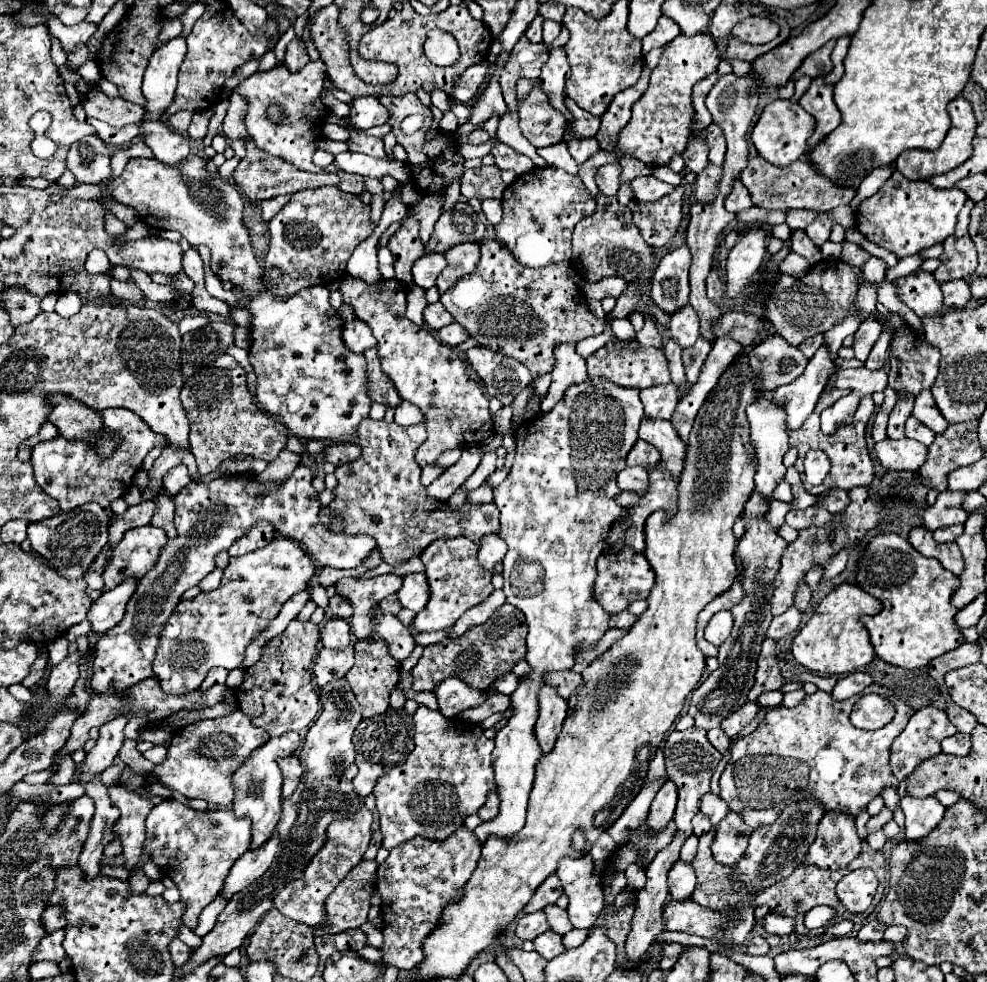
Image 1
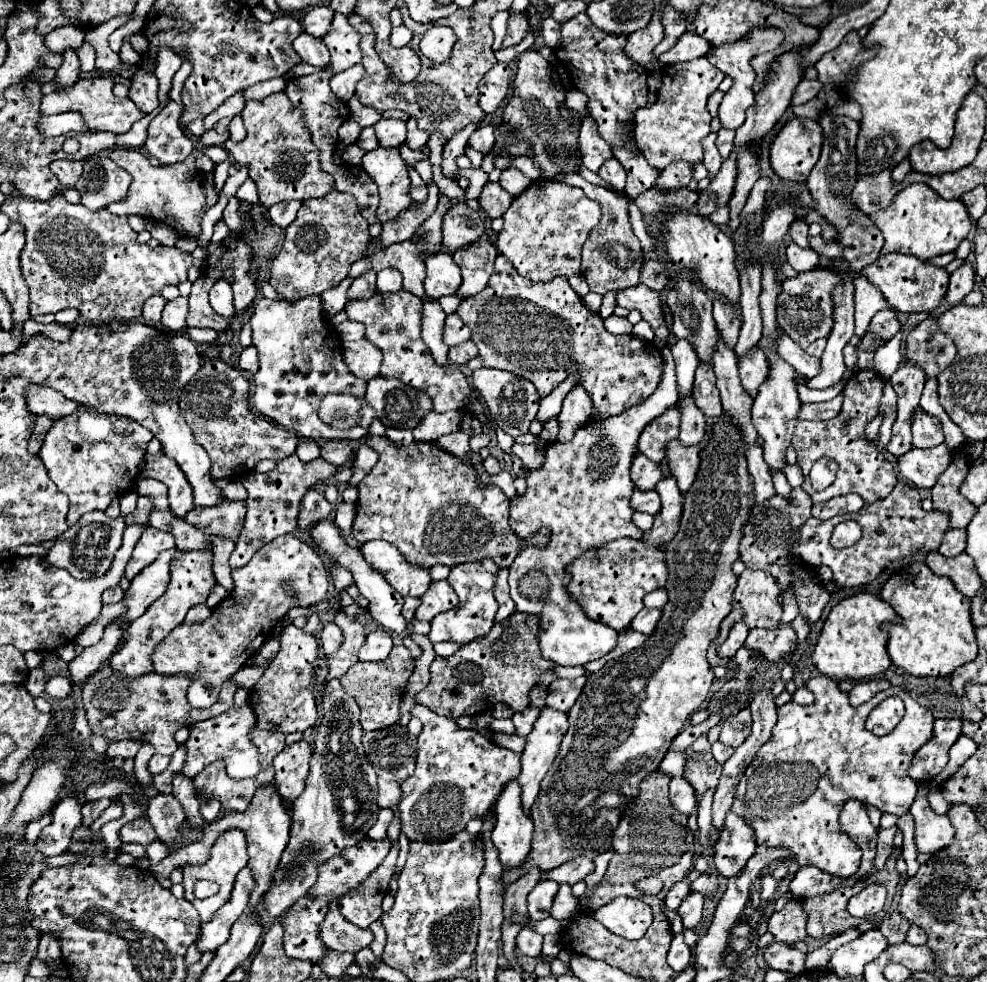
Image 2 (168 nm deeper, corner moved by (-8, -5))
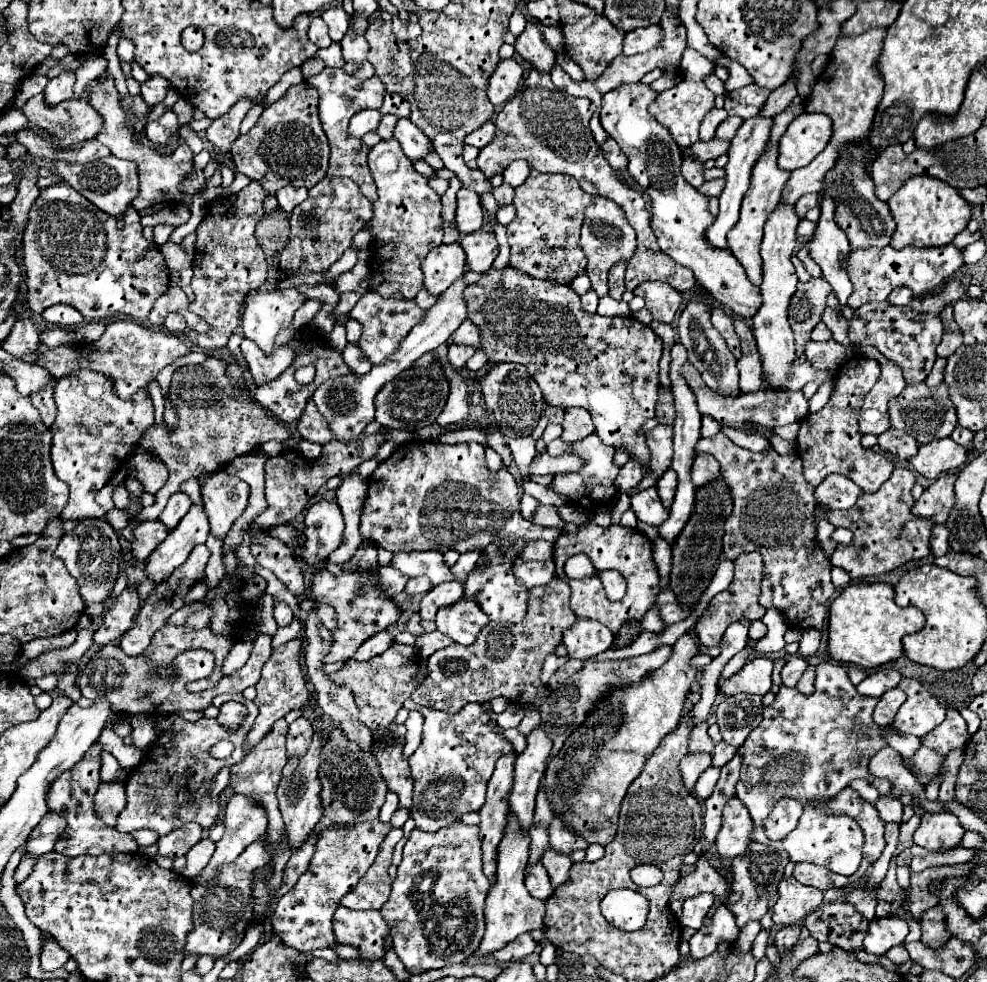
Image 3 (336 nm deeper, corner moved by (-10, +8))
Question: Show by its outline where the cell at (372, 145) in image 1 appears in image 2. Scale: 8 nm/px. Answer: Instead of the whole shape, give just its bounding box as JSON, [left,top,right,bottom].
[362,147,412,223]

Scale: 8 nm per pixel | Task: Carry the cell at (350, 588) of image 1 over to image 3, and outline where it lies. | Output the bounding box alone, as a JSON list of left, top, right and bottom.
[354,632,392,662]

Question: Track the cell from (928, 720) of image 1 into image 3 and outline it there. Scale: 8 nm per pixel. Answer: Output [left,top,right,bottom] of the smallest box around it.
[922,710,970,756]

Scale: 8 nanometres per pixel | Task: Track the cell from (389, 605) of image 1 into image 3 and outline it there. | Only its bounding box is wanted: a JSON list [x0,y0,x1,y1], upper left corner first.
[404,578,432,596]

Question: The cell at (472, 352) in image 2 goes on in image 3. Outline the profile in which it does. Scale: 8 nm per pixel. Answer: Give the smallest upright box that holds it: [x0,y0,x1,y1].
[448,344,474,370]

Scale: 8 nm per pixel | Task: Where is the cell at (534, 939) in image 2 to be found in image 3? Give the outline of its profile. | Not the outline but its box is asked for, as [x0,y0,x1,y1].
[494,934,536,962]

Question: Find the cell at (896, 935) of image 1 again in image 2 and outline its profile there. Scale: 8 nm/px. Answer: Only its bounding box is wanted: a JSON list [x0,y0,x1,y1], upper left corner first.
[906,927,926,945]

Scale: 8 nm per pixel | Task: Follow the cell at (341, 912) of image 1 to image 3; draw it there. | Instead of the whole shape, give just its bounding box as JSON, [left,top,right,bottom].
[342,828,404,910]

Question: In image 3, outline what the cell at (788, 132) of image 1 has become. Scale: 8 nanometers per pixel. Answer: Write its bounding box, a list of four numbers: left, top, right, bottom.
[778,114,832,170]

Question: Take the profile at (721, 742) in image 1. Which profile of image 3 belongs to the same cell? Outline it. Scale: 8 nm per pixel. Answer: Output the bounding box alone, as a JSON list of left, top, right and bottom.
[712,742,736,768]

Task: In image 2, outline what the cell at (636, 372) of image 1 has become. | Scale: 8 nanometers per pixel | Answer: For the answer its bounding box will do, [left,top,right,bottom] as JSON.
[458,255,664,415]

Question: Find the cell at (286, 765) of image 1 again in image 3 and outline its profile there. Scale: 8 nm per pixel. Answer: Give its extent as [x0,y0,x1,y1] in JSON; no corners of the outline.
[286,716,312,756]

